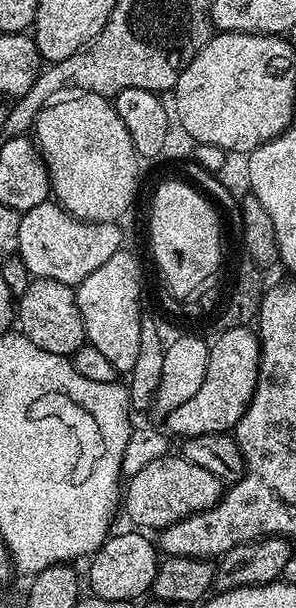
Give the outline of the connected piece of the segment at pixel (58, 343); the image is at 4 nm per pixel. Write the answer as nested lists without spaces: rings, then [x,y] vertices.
[[[34,278],[29,287],[25,287],[25,291],[18,294],[17,325],[30,341],[41,347],[41,351],[53,351],[53,355],[68,359],[87,339],[85,323],[77,307],[75,289],[65,283],[57,283],[57,279]]]

